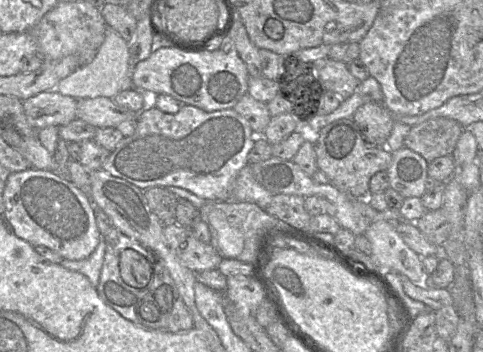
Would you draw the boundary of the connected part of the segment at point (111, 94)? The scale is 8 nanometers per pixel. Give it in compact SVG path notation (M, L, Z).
M106 28L105 38L94 59L79 66L56 85L55 90L75 99L114 98L119 92L134 88L128 43L114 30Z

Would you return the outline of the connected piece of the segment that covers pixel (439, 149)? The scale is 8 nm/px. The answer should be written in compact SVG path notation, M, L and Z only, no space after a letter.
M438 117L410 128L404 146L420 154L428 163L451 155L464 128L456 120Z

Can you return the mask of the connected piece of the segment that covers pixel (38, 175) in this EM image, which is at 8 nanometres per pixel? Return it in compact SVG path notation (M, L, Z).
M29 167L11 173L3 191L5 216L15 234L35 246L44 246L67 260L83 260L89 257L98 246L102 236L95 220L95 209L89 195L76 187L67 176L51 170Z

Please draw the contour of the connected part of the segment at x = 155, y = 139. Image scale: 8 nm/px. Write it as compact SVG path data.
M147 105L137 115L135 132L121 140L101 169L133 183L141 190L173 186L188 190L207 202L227 201L238 172L249 162L248 154L256 137L247 120L234 109L206 112L195 106L182 105L177 113L167 114L153 105Z

